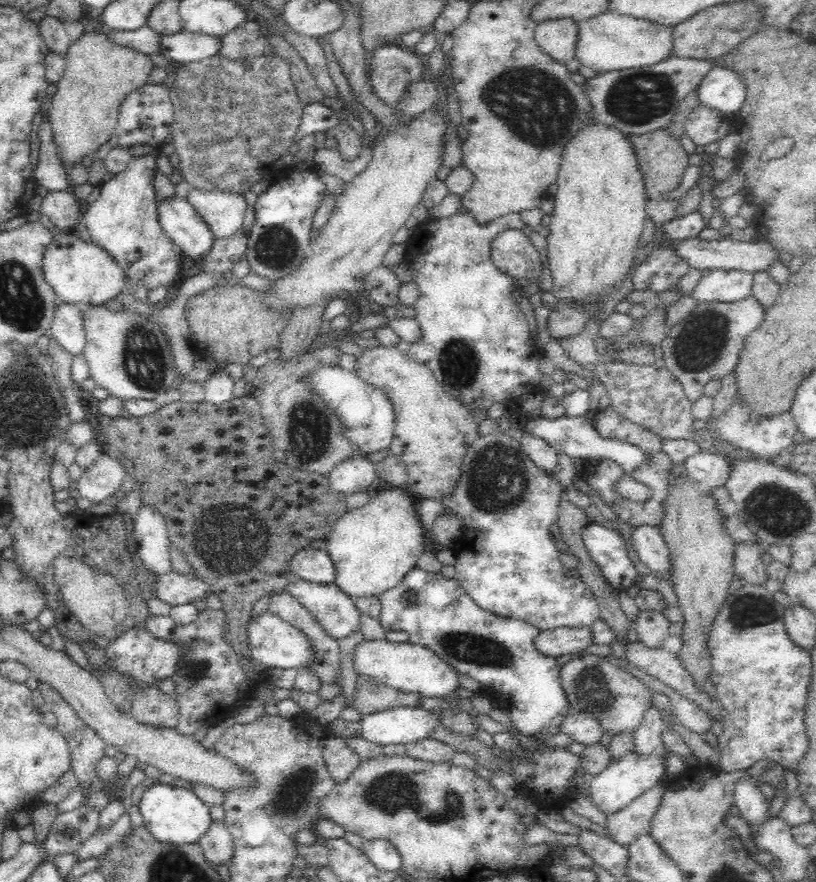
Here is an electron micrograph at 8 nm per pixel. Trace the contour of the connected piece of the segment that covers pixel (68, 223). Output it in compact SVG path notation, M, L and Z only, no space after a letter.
M72 189L66 191L49 191L43 198L40 212L46 216L58 232L72 228L79 222L80 202L76 199Z

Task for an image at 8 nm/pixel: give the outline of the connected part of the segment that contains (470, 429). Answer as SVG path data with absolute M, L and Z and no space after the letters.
M379 346L364 349L364 352L356 356L356 359L355 376L386 392L394 406L395 431L388 454L394 455L400 465L405 467L408 474L406 489L412 494L422 495L423 499L438 500L443 498L440 495L450 495L461 474L460 466L464 452L472 446L476 438L479 438L478 421L462 404L443 392L443 389L436 383L433 373L425 365L419 364L398 348Z

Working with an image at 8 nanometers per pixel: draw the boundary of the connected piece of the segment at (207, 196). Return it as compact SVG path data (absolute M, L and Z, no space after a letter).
M192 189L187 199L210 227L214 240L220 240L240 231L251 197L243 193Z

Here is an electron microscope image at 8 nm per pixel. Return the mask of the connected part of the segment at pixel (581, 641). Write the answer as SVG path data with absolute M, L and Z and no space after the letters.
M554 628L541 631L534 638L536 651L544 656L560 656L583 650L592 645L592 630L588 628Z

